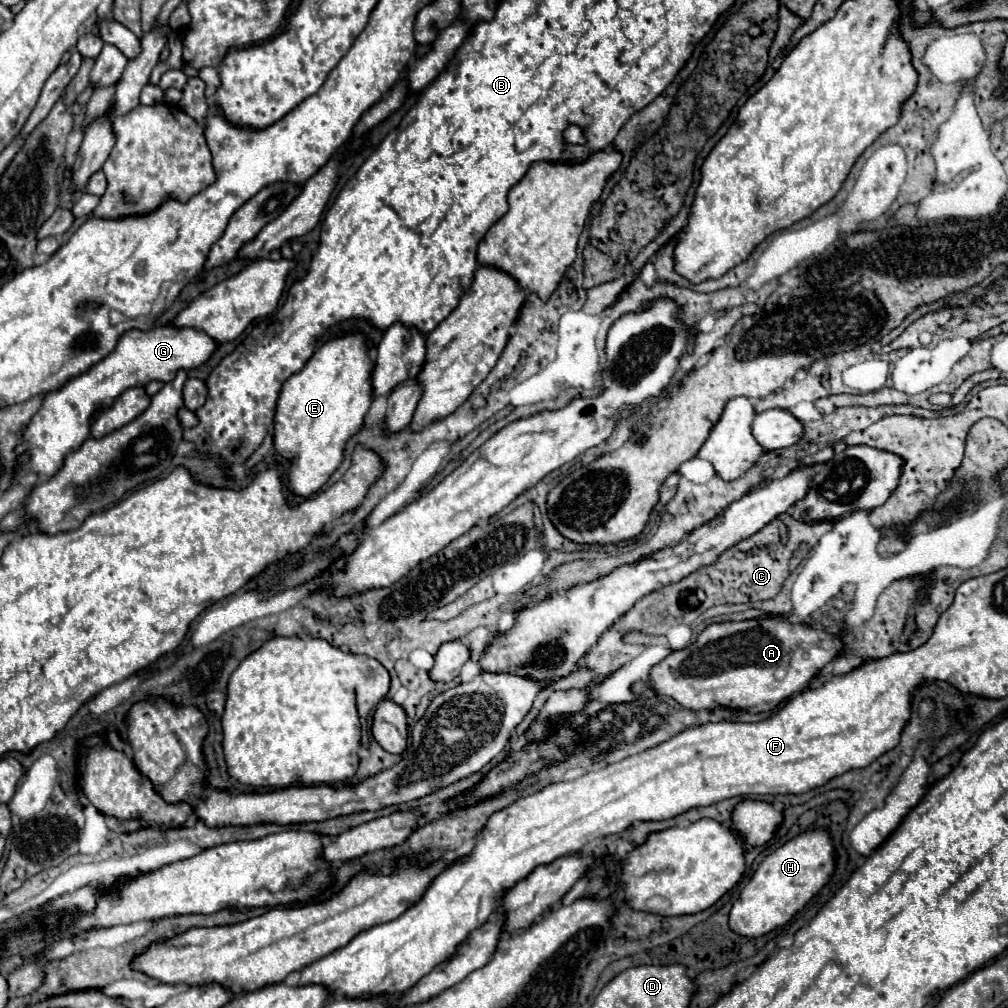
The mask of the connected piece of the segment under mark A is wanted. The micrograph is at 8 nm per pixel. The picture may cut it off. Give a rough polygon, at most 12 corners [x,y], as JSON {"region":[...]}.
{"region":[[782,619],[708,625],[632,683],[774,711],[842,649]]}

